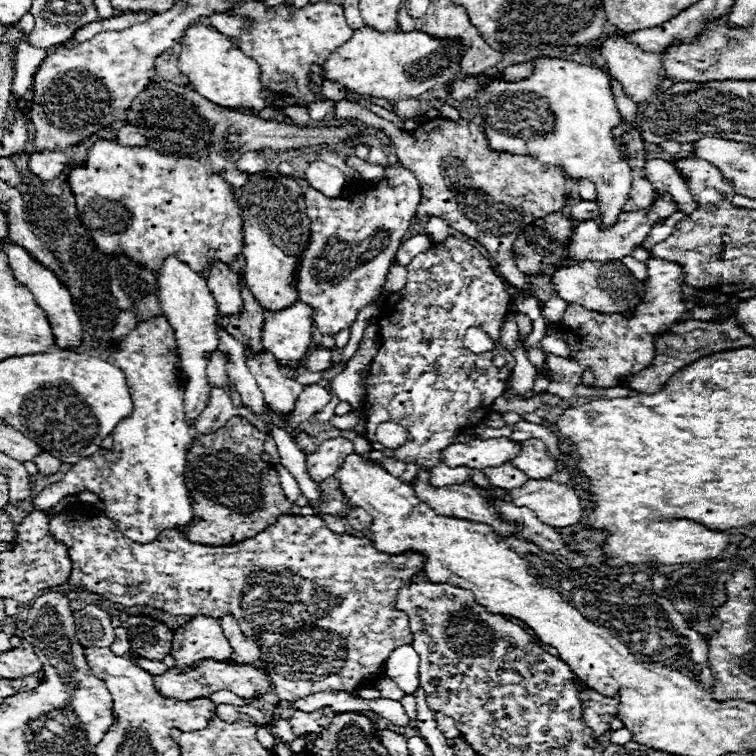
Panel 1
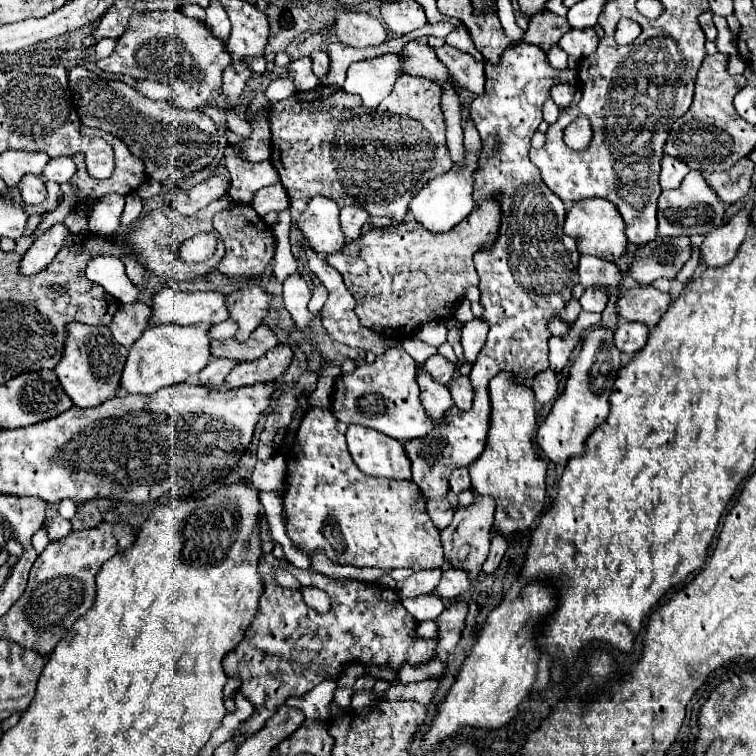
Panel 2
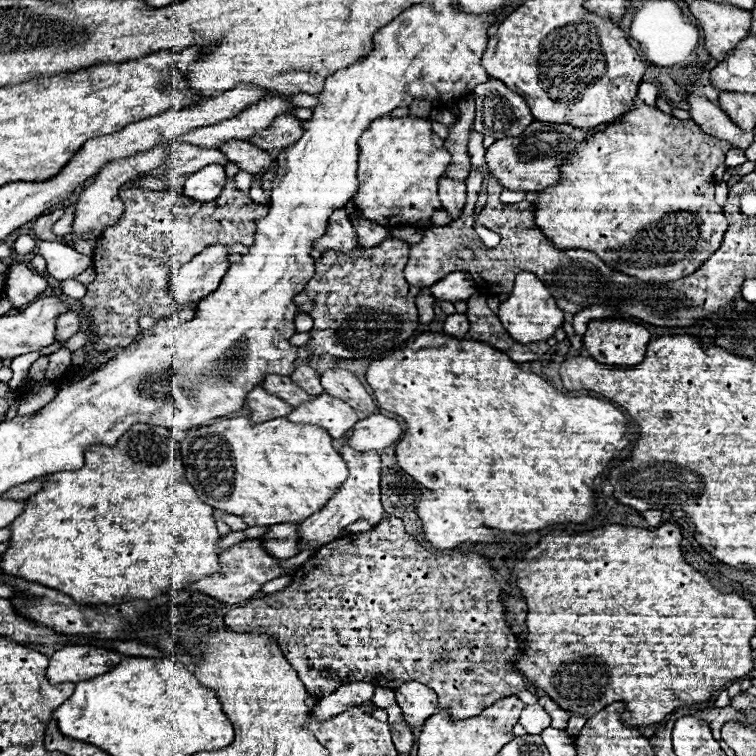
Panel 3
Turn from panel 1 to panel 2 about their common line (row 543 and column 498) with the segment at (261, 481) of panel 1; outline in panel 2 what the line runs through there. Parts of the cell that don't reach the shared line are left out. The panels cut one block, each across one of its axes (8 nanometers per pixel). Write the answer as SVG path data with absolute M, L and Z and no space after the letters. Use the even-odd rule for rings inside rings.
M492 194L472 210L472 214L448 232L430 232L416 220L404 220L400 224L390 224L384 228L374 228L368 234L348 242L344 254L330 254L326 260L342 274L346 288L356 298L356 316L364 326L388 338L414 336L414 332L430 320L450 320L454 316L454 306L466 296L468 286L478 286L480 278L474 268L474 254L490 248L500 230L502 208L498 194Z

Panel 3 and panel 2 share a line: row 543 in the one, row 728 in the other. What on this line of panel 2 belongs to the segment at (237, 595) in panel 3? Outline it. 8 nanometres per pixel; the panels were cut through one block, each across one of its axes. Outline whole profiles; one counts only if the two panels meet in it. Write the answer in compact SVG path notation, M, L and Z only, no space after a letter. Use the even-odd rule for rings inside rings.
M272 554L266 556L266 572L272 566L282 566L286 570L290 570L298 582L300 588L304 586L314 586L320 590L326 590L332 606L328 612L320 614L312 608L306 606L302 590L286 590L280 588L276 582L272 582L272 574L264 574L262 570L262 582L264 582L264 592L260 596L260 606L258 606L258 614L254 616L250 628L246 630L246 638L224 658L224 672L230 678L236 678L242 682L240 692L250 698L250 702L254 704L254 718L248 718L246 722L242 722L240 730L236 734L254 734L258 732L266 720L276 712L276 708L280 704L284 704L286 698L290 696L304 696L306 692L310 692L314 686L318 686L324 680L336 680L342 672L344 666L352 666L352 664L360 664L360 666L376 666L376 668L394 668L398 670L402 664L426 664L432 658L436 658L436 640L426 640L420 638L416 634L418 622L406 612L406 608L402 606L400 596L384 586L376 586L376 584L364 584L364 582L356 582L356 580L334 580L328 576L322 576L314 570L300 570L296 566L292 566L286 558L278 560Z

